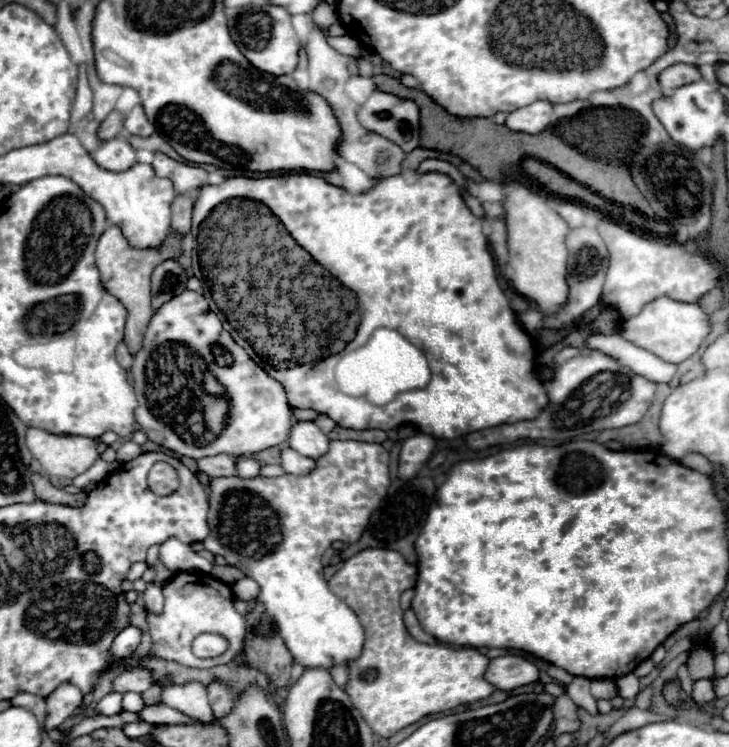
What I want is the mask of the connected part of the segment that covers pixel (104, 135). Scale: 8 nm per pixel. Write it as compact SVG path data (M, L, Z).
M112 111L104 123L100 125L98 129L98 135L100 139L114 139L114 137L120 137L124 135L124 127L122 127L122 115L118 111Z

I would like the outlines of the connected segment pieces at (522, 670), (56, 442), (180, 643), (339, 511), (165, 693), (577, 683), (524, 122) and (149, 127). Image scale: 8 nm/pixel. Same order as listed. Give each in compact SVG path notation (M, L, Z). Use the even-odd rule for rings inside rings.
M502 655L490 661L484 679L496 689L512 691L522 685L538 681L538 669L534 663L520 655Z
M30 427L26 445L34 459L40 461L44 471L52 477L74 479L88 471L98 459L96 441L74 435L52 435L44 429Z
M177 573L174 579L170 579L164 587L166 605L162 613L146 613L148 629L152 635L152 655L162 659L172 659L188 667L200 667L208 669L214 665L222 665L232 661L240 649L244 647L244 635L246 635L246 623L244 617L234 609L234 595L230 585L212 579L210 575L200 573ZM200 633L218 633L224 635L230 641L230 647L226 653L214 657L214 659L200 659L192 653L190 645L196 635Z
M330 441L330 451L320 457L320 463L308 475L258 475L250 479L230 475L212 477L208 483L210 535L202 541L204 549L214 555L222 555L228 565L238 567L246 577L252 577L260 585L258 601L278 625L278 631L294 661L304 669L330 669L334 665L348 665L352 657L360 657L364 629L358 621L358 615L328 589L328 583L322 575L322 555L334 541L356 543L360 539L372 513L386 498L388 487L388 451L380 443L362 441Z
M199 682L162 687L162 703L172 709L178 709L190 719L212 721L212 709L207 706L207 702L206 687Z
M574 677L574 681L568 687L568 697L582 709L586 709L588 713L596 715L596 699L590 695L590 681L586 677Z
M534 101L526 107L520 107L506 117L506 127L522 133L540 133L556 121L554 105L550 101Z
M136 105L136 107L130 111L130 115L128 115L126 121L124 121L124 127L126 127L128 133L140 135L140 137L148 137L148 135L154 133L154 125L146 119L142 105Z

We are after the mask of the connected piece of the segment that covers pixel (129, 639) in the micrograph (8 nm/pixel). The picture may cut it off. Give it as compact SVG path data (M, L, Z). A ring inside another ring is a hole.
M130 625L130 627L126 627L124 631L120 631L120 633L116 635L110 651L112 651L112 655L118 657L118 659L120 659L120 657L128 657L128 655L138 647L138 643L140 643L140 629Z

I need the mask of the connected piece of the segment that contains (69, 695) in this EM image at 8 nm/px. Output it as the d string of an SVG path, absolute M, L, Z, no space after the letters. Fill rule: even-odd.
M60 683L46 697L46 731L58 729L82 705L82 691L72 683Z

